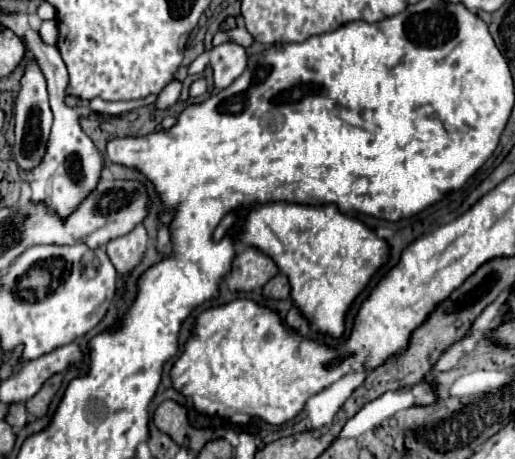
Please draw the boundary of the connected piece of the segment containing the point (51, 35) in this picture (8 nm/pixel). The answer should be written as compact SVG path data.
M44 21L42 27L40 27L40 37L44 43L48 45L54 45L56 43L56 37L58 37L58 29L56 29L56 23L54 21Z

